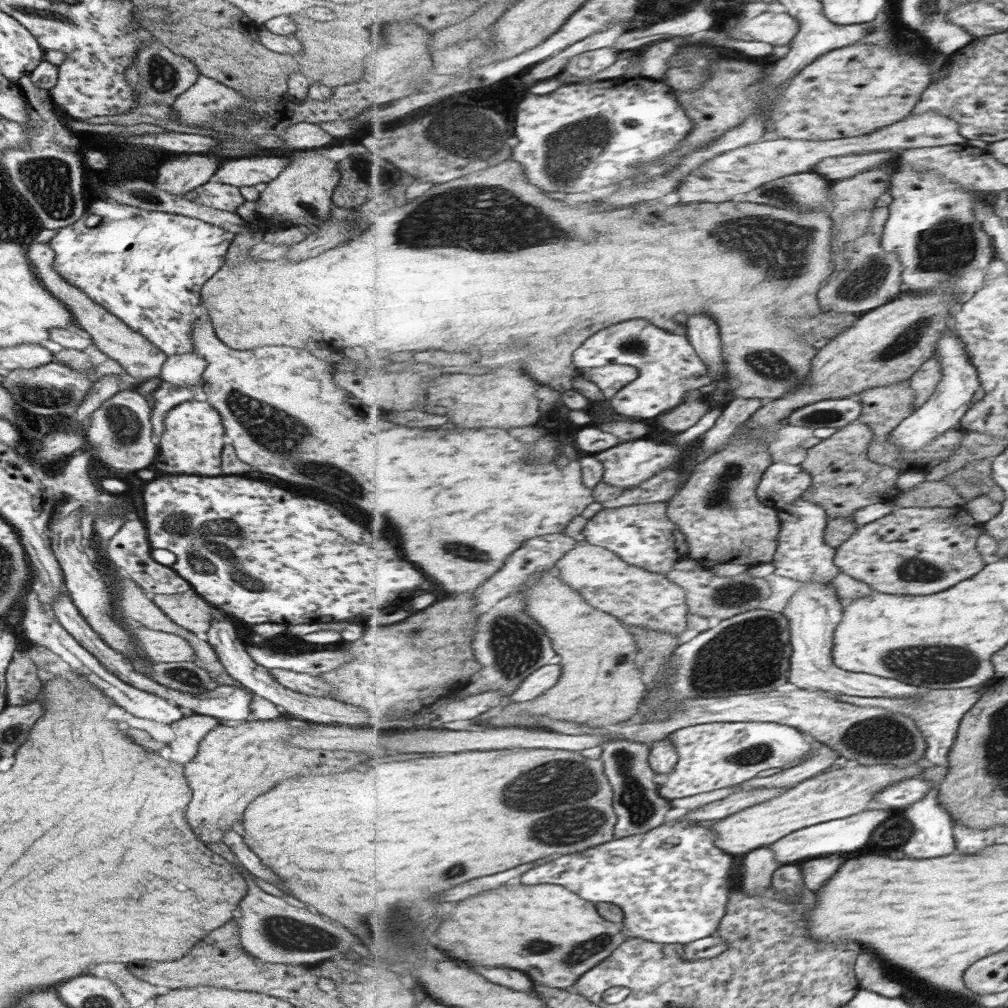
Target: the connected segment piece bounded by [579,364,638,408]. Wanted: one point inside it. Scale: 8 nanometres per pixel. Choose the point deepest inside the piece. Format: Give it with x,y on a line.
609,379

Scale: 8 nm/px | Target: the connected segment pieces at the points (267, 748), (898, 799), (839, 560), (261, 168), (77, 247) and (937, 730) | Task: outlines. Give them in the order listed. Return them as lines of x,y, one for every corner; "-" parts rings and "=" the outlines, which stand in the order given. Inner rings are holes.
283,717
268,721
244,720
238,723
222,723
215,725
198,742
197,754
183,766
183,775
189,786
190,799
185,809
185,820
194,835
203,843
221,842
225,830
231,830
231,824
241,822
241,812
245,806
259,794
273,788
279,780
289,776
303,776
303,772
315,772
315,764
307,760
307,752
295,752
295,748
287,748
283,741
294,735
301,727
289,724
=
918,777
899,781
876,796
875,806
902,811
907,806
923,800
936,784
939,783
=
964,506
953,508
900,508
876,521
859,526
858,531
835,553
835,564
843,573
870,584
874,591
896,595
925,596
943,592
981,572
989,562
979,552
977,543
982,526
=
280,156
240,157
221,164
214,173
223,184
259,187
273,180
288,162
=
98,198
88,203
86,212
75,224
56,230
55,236
49,240
49,248
55,252
53,270
67,284
79,288
85,296
119,318
133,332
143,336
166,357
191,353
193,342
190,322
197,319
193,309
201,303
201,286
224,263
224,256
234,237
232,232
189,216
119,206
115,202
-
89,214
99,216
99,222
93,227
85,225
85,218
=
988,684
977,685
969,688
956,689
927,689
922,697
918,699
910,698
883,698
883,697
860,697
838,694
838,699
857,706
878,706
886,708
893,712
903,712
905,716
916,721
916,725
922,730
923,736
927,741
927,753
925,762
932,766
942,766
949,768
951,747
958,737
958,730
963,717
969,712
969,709
979,700
983,699
983,695
988,691

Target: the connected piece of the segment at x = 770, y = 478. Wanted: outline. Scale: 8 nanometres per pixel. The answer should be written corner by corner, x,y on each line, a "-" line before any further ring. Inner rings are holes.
775,462
758,486
758,496
768,508
782,510
795,502
812,485
813,477
802,465

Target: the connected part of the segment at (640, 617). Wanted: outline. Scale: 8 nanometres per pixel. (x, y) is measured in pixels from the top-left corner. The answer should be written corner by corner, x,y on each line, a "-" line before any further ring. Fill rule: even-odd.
589,542
585,545
577,545
570,550
556,566
565,584
581,592
584,599
595,608
619,617
627,626
645,627
656,631
675,633
677,636
687,630
687,610
689,608
687,607
686,589
672,581
667,574
651,572
646,568
628,564
612,550
595,546

